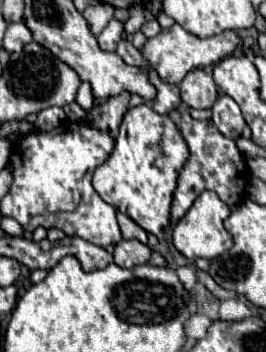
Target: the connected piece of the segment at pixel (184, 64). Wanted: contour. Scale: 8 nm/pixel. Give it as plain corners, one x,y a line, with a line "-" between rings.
173,24
169,30
161,30
155,38
149,38
145,42
141,54
147,60
147,64
153,70
157,70
157,74
159,74
159,78
163,82
179,84
189,70
213,66
219,60
223,60
225,56
233,54
233,50
237,48
237,44
239,44
239,36
233,30
225,30
225,32
217,34
217,36
209,36
209,38
201,40
201,38
189,34
187,30
183,30
179,24

